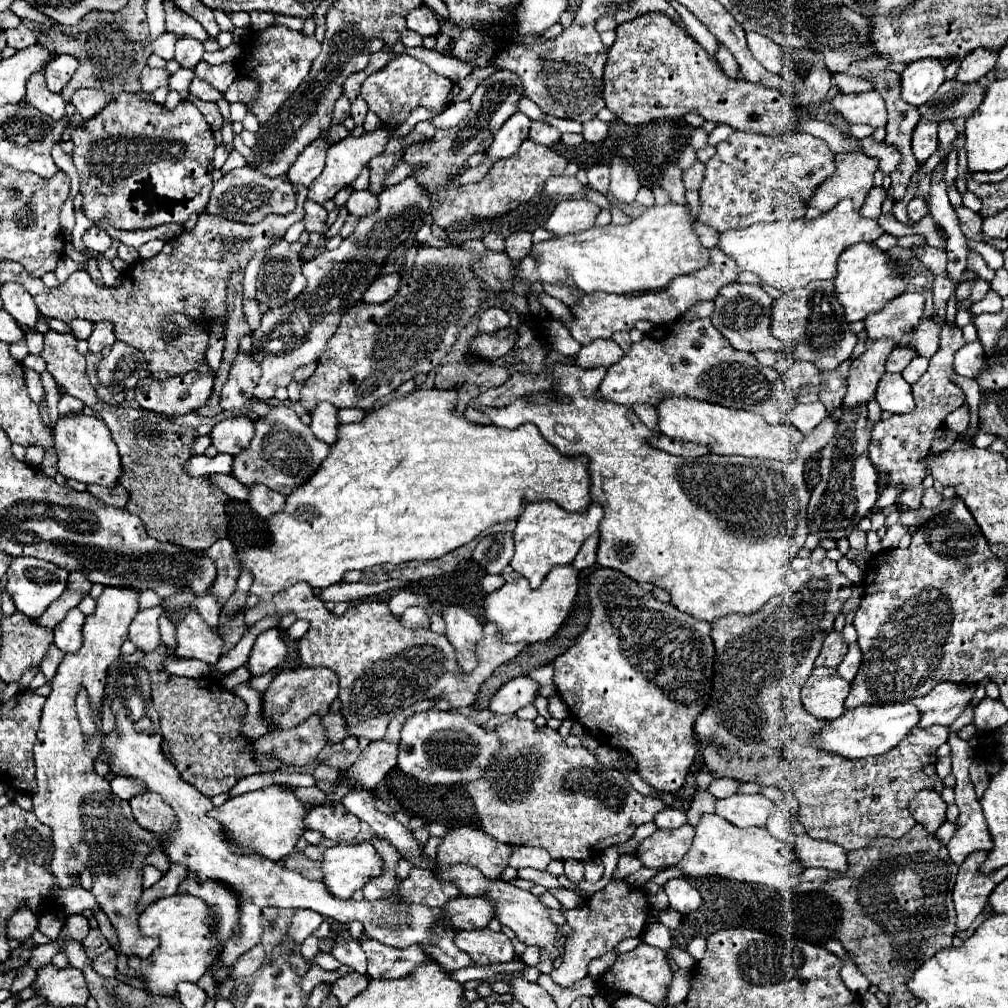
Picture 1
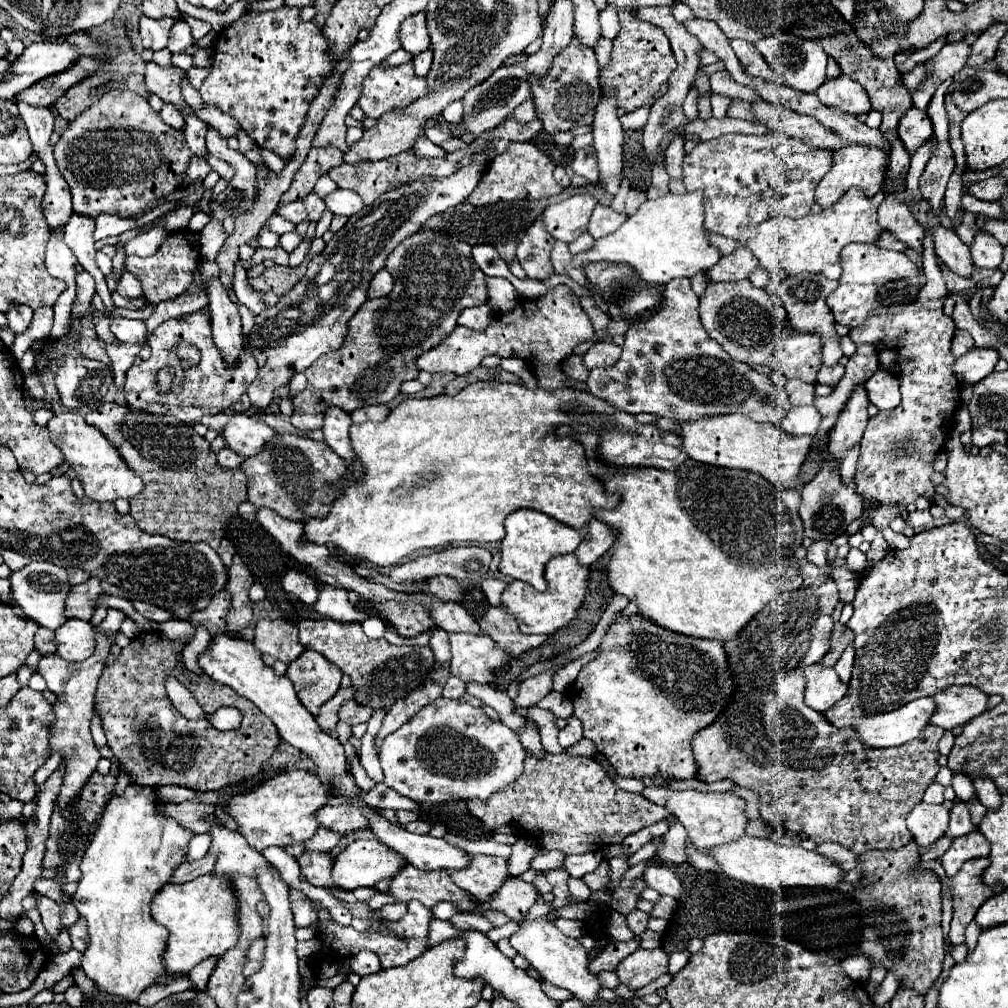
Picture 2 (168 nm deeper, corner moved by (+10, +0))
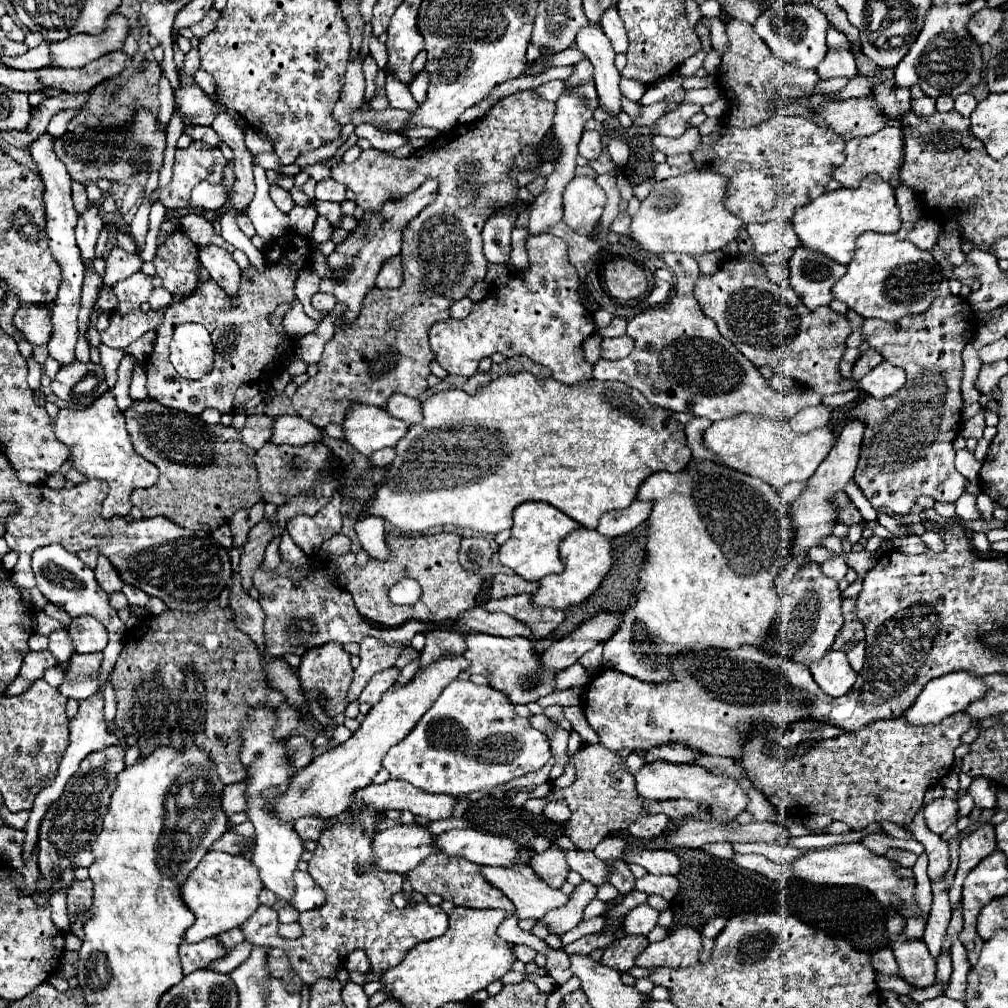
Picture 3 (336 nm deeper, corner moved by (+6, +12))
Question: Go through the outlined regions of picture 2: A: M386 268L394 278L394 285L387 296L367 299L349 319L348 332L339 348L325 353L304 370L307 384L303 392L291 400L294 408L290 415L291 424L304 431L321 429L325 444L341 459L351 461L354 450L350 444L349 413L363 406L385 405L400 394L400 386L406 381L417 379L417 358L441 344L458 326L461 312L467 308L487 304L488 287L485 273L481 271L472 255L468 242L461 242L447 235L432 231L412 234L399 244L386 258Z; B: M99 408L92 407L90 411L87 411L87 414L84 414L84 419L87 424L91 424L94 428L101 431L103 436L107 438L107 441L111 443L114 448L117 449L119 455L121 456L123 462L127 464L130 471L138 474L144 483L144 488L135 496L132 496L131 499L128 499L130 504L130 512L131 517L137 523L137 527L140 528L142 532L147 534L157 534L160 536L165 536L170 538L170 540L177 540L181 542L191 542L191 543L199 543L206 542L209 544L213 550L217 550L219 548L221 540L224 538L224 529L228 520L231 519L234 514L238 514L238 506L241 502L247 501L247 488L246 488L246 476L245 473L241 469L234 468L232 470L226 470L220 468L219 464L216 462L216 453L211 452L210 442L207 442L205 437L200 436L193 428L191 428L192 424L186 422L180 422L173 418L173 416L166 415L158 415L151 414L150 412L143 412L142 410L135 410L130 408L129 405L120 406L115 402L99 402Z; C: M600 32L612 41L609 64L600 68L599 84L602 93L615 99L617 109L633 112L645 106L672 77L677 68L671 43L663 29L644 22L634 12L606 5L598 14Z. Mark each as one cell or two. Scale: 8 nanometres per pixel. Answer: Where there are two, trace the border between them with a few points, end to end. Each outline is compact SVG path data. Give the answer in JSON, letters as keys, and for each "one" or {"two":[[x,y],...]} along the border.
{"A":{"two":[[348,413],[340,407],[330,405],[323,412],[321,428]]},"B":"one","C":{"two":[[618,9],[619,29],[612,41]]}}

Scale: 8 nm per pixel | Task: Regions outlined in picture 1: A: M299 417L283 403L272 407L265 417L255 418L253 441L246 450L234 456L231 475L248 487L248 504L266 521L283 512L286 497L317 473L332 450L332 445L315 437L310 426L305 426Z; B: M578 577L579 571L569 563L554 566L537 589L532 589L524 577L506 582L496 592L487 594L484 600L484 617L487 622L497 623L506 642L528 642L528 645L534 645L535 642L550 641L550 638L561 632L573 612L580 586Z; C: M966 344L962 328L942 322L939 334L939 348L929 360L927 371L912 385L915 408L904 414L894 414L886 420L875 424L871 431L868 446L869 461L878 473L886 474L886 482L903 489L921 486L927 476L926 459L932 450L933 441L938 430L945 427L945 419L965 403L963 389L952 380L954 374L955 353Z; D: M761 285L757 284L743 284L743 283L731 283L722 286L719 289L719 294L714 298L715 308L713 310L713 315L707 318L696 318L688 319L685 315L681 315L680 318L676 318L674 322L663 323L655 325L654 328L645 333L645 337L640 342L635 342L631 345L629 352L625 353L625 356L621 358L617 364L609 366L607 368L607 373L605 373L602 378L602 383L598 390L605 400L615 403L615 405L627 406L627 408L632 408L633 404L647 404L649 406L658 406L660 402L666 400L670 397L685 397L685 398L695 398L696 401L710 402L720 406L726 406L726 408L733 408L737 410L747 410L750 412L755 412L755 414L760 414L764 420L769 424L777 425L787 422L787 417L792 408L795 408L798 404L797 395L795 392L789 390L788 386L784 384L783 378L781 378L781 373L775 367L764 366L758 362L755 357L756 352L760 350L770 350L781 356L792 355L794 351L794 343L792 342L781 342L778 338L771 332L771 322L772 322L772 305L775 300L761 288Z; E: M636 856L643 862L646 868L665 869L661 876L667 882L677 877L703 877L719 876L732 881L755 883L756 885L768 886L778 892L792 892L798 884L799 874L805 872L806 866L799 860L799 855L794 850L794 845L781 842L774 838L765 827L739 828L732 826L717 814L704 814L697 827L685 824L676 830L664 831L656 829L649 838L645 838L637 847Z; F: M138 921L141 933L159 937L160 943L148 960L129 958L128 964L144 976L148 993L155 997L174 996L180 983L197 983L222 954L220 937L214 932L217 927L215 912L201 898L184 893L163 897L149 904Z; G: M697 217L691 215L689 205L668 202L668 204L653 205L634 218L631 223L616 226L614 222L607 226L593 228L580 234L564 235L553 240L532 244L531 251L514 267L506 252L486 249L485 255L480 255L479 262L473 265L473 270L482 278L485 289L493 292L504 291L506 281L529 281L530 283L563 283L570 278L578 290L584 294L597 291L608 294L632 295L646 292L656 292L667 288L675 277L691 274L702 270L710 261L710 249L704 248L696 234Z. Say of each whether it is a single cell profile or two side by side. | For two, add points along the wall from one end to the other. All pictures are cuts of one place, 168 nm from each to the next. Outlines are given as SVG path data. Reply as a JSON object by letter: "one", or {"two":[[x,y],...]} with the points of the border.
{"A":{"two":[[248,487],[250,485],[263,484],[285,497]]},"B":"one","C":"one","D":{"two":[[710,317],[709,319],[714,327],[736,349],[749,351],[752,354]]},"E":{"two":[[695,827],[694,838],[682,859],[677,864],[667,868]]},"F":"one","G":"one"}

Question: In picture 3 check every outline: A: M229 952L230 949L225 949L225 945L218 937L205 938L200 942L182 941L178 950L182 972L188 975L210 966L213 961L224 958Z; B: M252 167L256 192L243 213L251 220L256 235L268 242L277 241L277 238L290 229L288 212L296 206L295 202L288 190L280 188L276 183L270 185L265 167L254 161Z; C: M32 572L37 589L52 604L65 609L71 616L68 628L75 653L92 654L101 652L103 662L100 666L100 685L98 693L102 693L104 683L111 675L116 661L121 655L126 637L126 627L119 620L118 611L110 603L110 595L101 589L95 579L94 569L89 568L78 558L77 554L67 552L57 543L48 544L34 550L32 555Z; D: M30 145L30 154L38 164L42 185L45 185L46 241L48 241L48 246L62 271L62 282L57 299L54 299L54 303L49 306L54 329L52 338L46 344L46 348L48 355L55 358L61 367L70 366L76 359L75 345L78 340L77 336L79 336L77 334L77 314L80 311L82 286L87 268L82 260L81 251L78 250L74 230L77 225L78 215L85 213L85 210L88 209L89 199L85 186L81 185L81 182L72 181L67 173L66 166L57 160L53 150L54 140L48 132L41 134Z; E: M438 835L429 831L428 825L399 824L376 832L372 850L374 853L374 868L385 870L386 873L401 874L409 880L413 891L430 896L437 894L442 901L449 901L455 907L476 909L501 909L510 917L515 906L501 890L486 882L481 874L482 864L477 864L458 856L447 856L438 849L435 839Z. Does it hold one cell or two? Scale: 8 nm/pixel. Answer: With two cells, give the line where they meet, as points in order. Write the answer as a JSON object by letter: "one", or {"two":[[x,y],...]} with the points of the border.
{"A":"one","B":{"two":[[270,185],[269,195],[272,202],[278,209],[287,213]]},"C":{"two":[[71,618],[85,614],[92,615],[104,627],[108,642],[101,652]]},"D":{"two":[[72,181],[70,183],[70,197],[72,206],[78,214]]},"E":{"two":[[438,850],[425,857],[405,877]]}}

